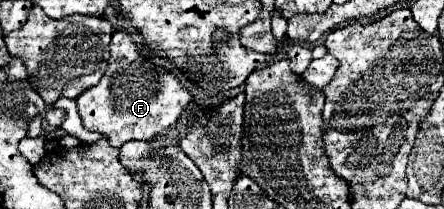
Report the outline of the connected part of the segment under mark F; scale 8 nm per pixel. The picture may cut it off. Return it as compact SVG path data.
M114 32L110 42L110 62L102 80L76 98L86 130L108 136L110 146L120 148L130 140L150 140L170 128L188 106L192 94L182 88L172 72L158 70L144 58L128 32Z

